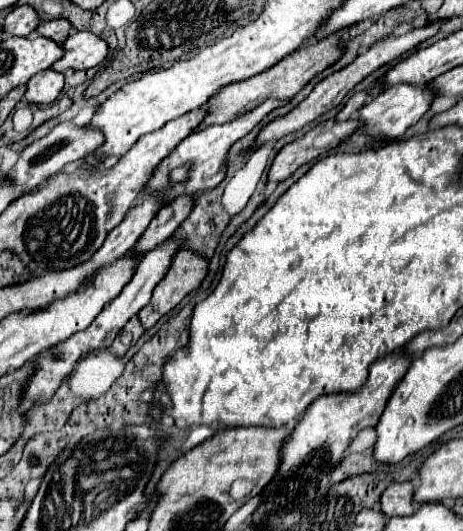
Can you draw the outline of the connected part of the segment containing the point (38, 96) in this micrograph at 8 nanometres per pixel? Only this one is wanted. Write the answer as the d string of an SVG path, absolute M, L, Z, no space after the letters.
M54 69L40 71L40 75L34 75L28 81L24 99L30 103L42 103L42 105L54 103L62 91L62 85L64 85L64 73Z

